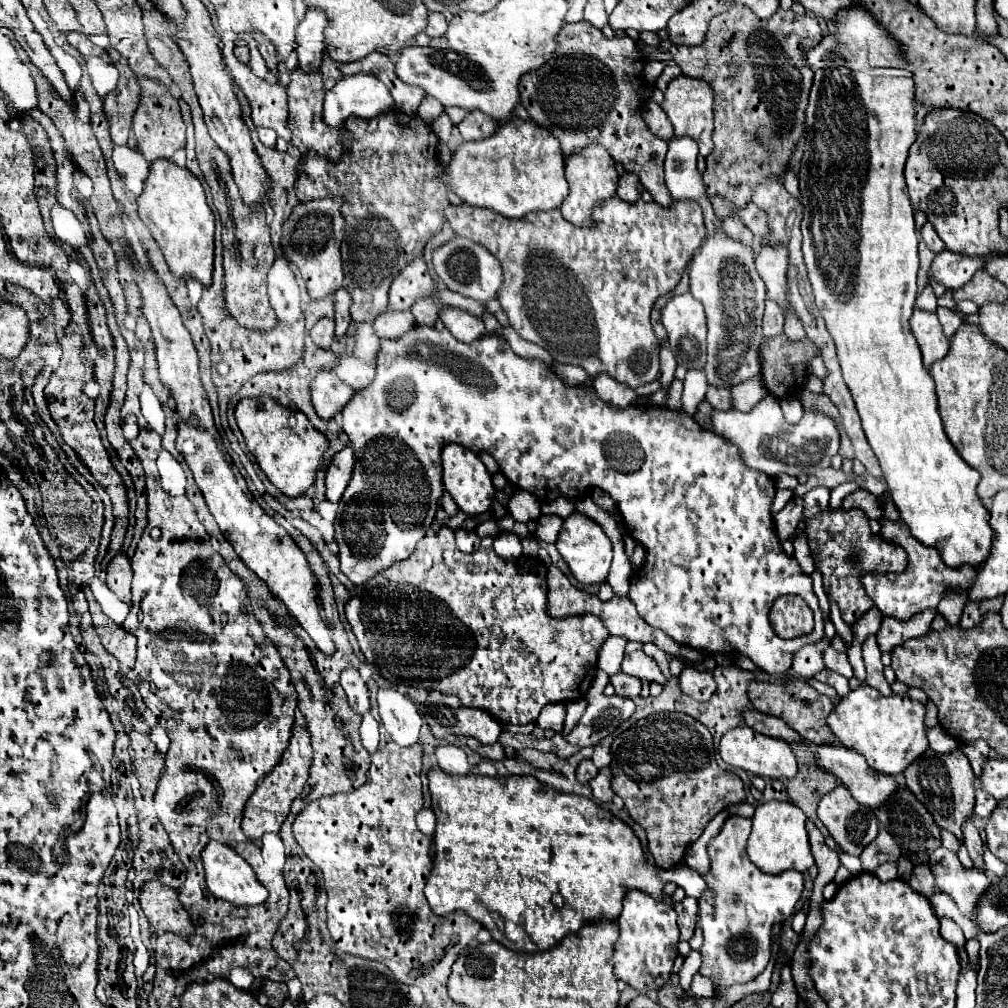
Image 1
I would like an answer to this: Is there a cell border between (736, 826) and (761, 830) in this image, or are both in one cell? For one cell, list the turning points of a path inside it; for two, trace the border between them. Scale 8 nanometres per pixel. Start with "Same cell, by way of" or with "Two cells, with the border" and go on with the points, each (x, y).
Two cells, with the border (751, 819), (751, 834), (747, 841), (747, 853), (750, 860), (766, 874), (776, 875), (786, 870), (795, 870), (804, 874)

